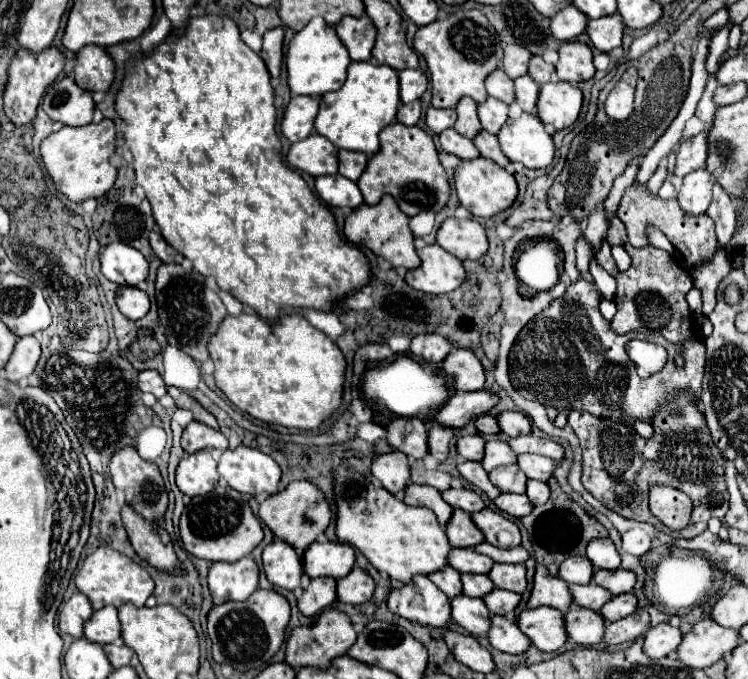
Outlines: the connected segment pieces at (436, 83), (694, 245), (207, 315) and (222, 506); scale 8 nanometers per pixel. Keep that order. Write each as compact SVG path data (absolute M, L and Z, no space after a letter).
M458 10L442 20L420 26L412 46L426 58L432 82L432 106L454 108L460 96L470 96L478 104L488 98L484 78L502 64L502 46L498 32L480 10Z
M633 182L626 189L616 215L624 223L628 240L632 246L636 246L636 248L646 246L648 244L646 242L646 226L654 224L658 230L662 230L666 234L666 238L680 252L680 256L686 260L686 264L690 264L692 270L694 270L694 264L696 264L698 258L712 256L712 252L716 252L718 240L716 240L714 222L710 216L706 216L706 214L702 214L702 216L688 216L688 214L684 214L680 210L676 200L662 200L658 195L650 194L645 184L639 185Z
M162 264L156 278L156 304L160 324L166 328L166 338L196 362L208 360L208 340L218 330L220 322L228 316L218 294L206 284L204 276L196 270L184 270L180 264Z
M220 482L208 496L196 496L180 518L180 540L192 556L210 562L236 562L248 556L264 538L260 520L252 514L248 496Z

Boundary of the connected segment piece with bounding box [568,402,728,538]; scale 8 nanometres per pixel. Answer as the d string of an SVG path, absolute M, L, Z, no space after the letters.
M692 402L668 404L656 414L652 424L654 438L642 438L624 424L596 418L590 412L572 410L568 414L568 426L578 436L582 448L582 484L606 508L614 510L616 514L628 520L648 522L664 534L670 534L670 530L648 510L650 486L668 484L680 490L688 490L688 496L694 502L694 512L688 528L678 532L678 536L698 536L706 530L706 522L712 516L722 520L728 510L722 452L712 442L706 420Z

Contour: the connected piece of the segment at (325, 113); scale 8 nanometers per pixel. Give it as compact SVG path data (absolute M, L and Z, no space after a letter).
M352 62L348 66L348 78L342 88L320 98L320 112L314 120L314 130L336 144L336 148L356 150L372 156L380 148L378 134L382 128L394 122L398 104L400 92L396 70L376 62Z

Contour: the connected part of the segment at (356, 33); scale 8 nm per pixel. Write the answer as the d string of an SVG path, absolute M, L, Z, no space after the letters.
M366 14L360 18L342 18L342 22L336 26L336 34L346 46L352 60L370 60L376 40L376 28Z

